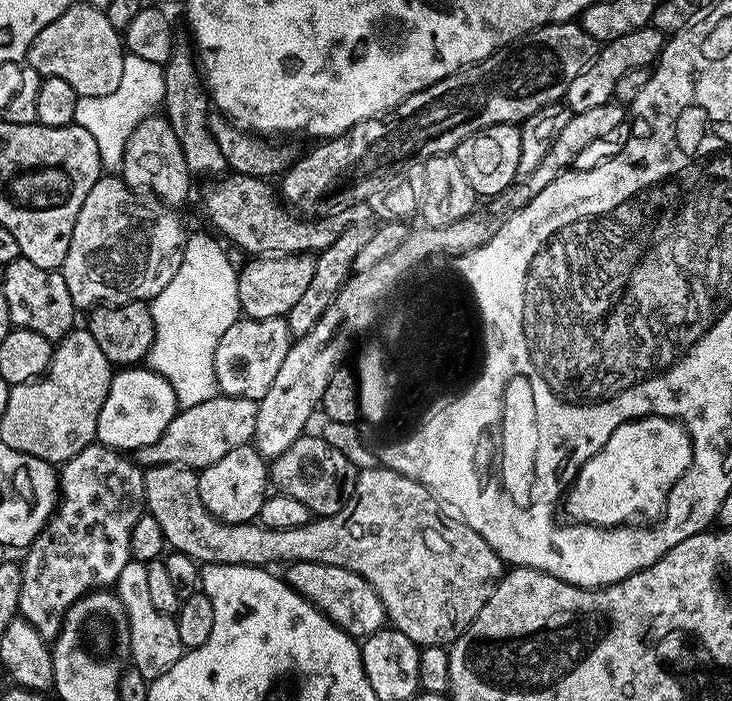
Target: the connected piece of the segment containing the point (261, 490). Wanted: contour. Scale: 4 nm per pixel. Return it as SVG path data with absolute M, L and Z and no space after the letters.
M251 443L238 446L238 450L230 450L230 454L218 458L210 466L199 469L198 472L198 494L202 498L202 506L210 510L214 518L218 518L227 524L252 524L262 510L262 502L270 494L270 464L260 451Z

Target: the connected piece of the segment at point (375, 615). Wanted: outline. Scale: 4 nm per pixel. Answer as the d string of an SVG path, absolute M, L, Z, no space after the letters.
M293 560L287 568L286 579L289 588L292 588L297 596L304 597L315 611L327 616L347 635L353 638L363 638L385 627L386 615L382 598L378 598L374 586L370 586L366 578L342 566L326 566L322 562Z

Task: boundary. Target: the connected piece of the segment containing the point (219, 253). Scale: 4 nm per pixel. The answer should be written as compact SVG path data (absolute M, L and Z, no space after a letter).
M189 235L185 239L184 257L182 266L178 266L178 274L174 274L174 278L166 282L166 290L162 290L162 294L158 294L150 302L156 329L152 349L146 357L146 364L153 372L162 374L162 378L166 378L170 386L174 386L176 403L180 408L198 406L198 402L206 402L217 396L214 354L218 350L218 342L222 334L226 334L226 330L230 330L230 326L234 326L234 322L242 316L236 281L238 271L230 266L227 247L215 235L212 236Z

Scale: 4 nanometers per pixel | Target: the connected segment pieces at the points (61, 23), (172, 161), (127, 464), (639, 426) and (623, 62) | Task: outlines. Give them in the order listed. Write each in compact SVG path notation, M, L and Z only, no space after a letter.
M73 2L46 30L34 38L28 48L27 67L38 70L41 78L63 78L74 86L77 97L112 94L122 79L126 49L121 33L110 26L107 11L96 9L89 2Z
M153 114L143 120L129 138L125 148L122 179L133 190L139 190L141 193L153 192L157 201L168 206L180 206L187 198L188 187L194 180L186 166L182 146L178 146L178 138L174 136L174 130L163 115Z
M99 442L87 444L74 458L64 461L58 472L58 503L55 512L49 516L46 526L34 537L23 553L20 569L19 615L42 638L49 642L56 639L64 621L64 615L88 592L107 589L115 585L128 560L132 559L130 534L134 522L145 515L144 485L146 472L131 455L107 448Z
M643 416L637 420L627 420L622 426L618 426L618 430L614 430L614 434L610 434L610 438L606 438L606 446L602 446L602 450L598 450L598 454L590 457L586 463L580 467L580 473L576 475L576 479L568 486L568 491L562 500L562 508L568 511L567 519L577 524L594 524L598 528L618 528L627 525L635 516L653 516L659 518L664 515L668 507L668 495L670 490L679 480L686 475L692 467L692 438L688 435L687 428L679 420L672 420L669 416Z
M651 26L639 28L630 34L622 34L622 38L607 41L599 49L596 59L585 68L582 74L578 74L578 78L574 78L574 82L570 82L566 97L568 107L573 112L581 112L582 110L590 110L593 106L609 103L616 95L618 78L622 78L622 74L626 74L626 70L648 68L655 65L665 43L665 33L659 32Z

